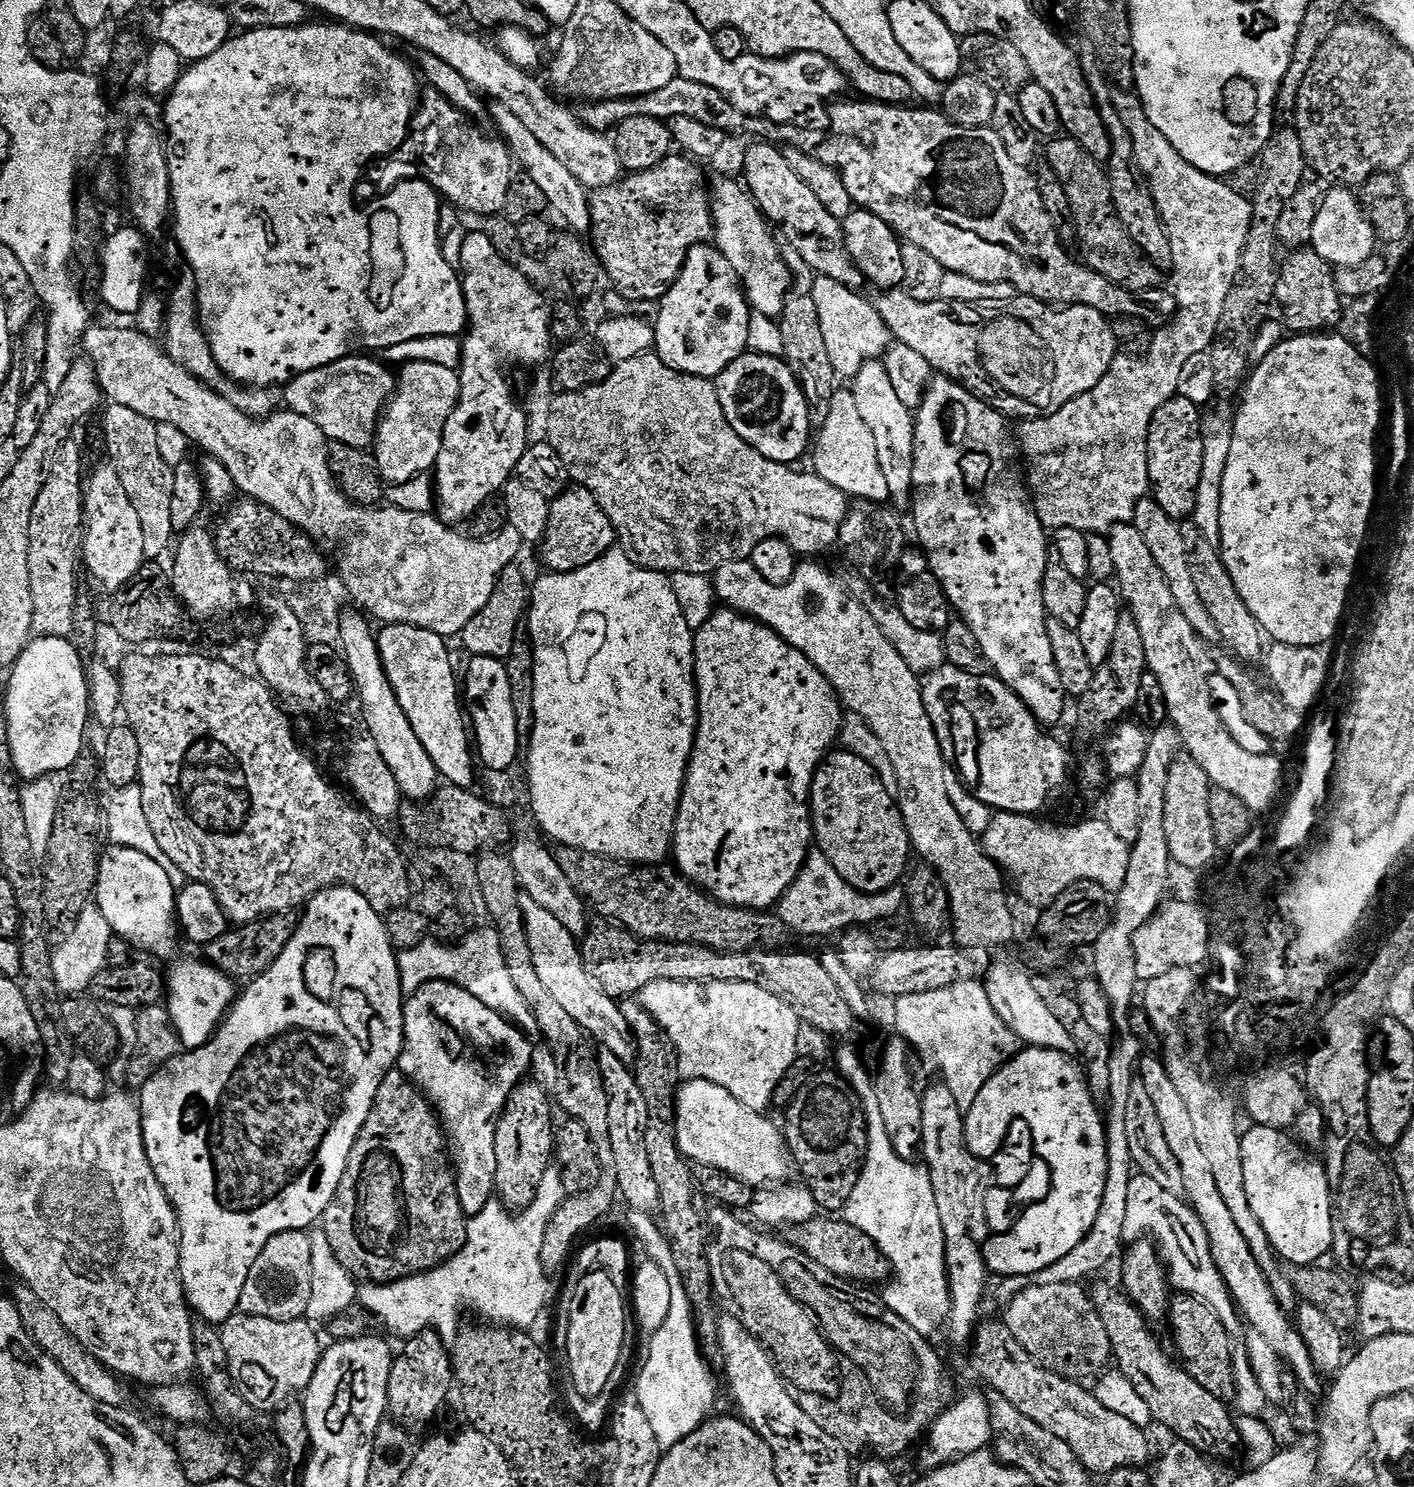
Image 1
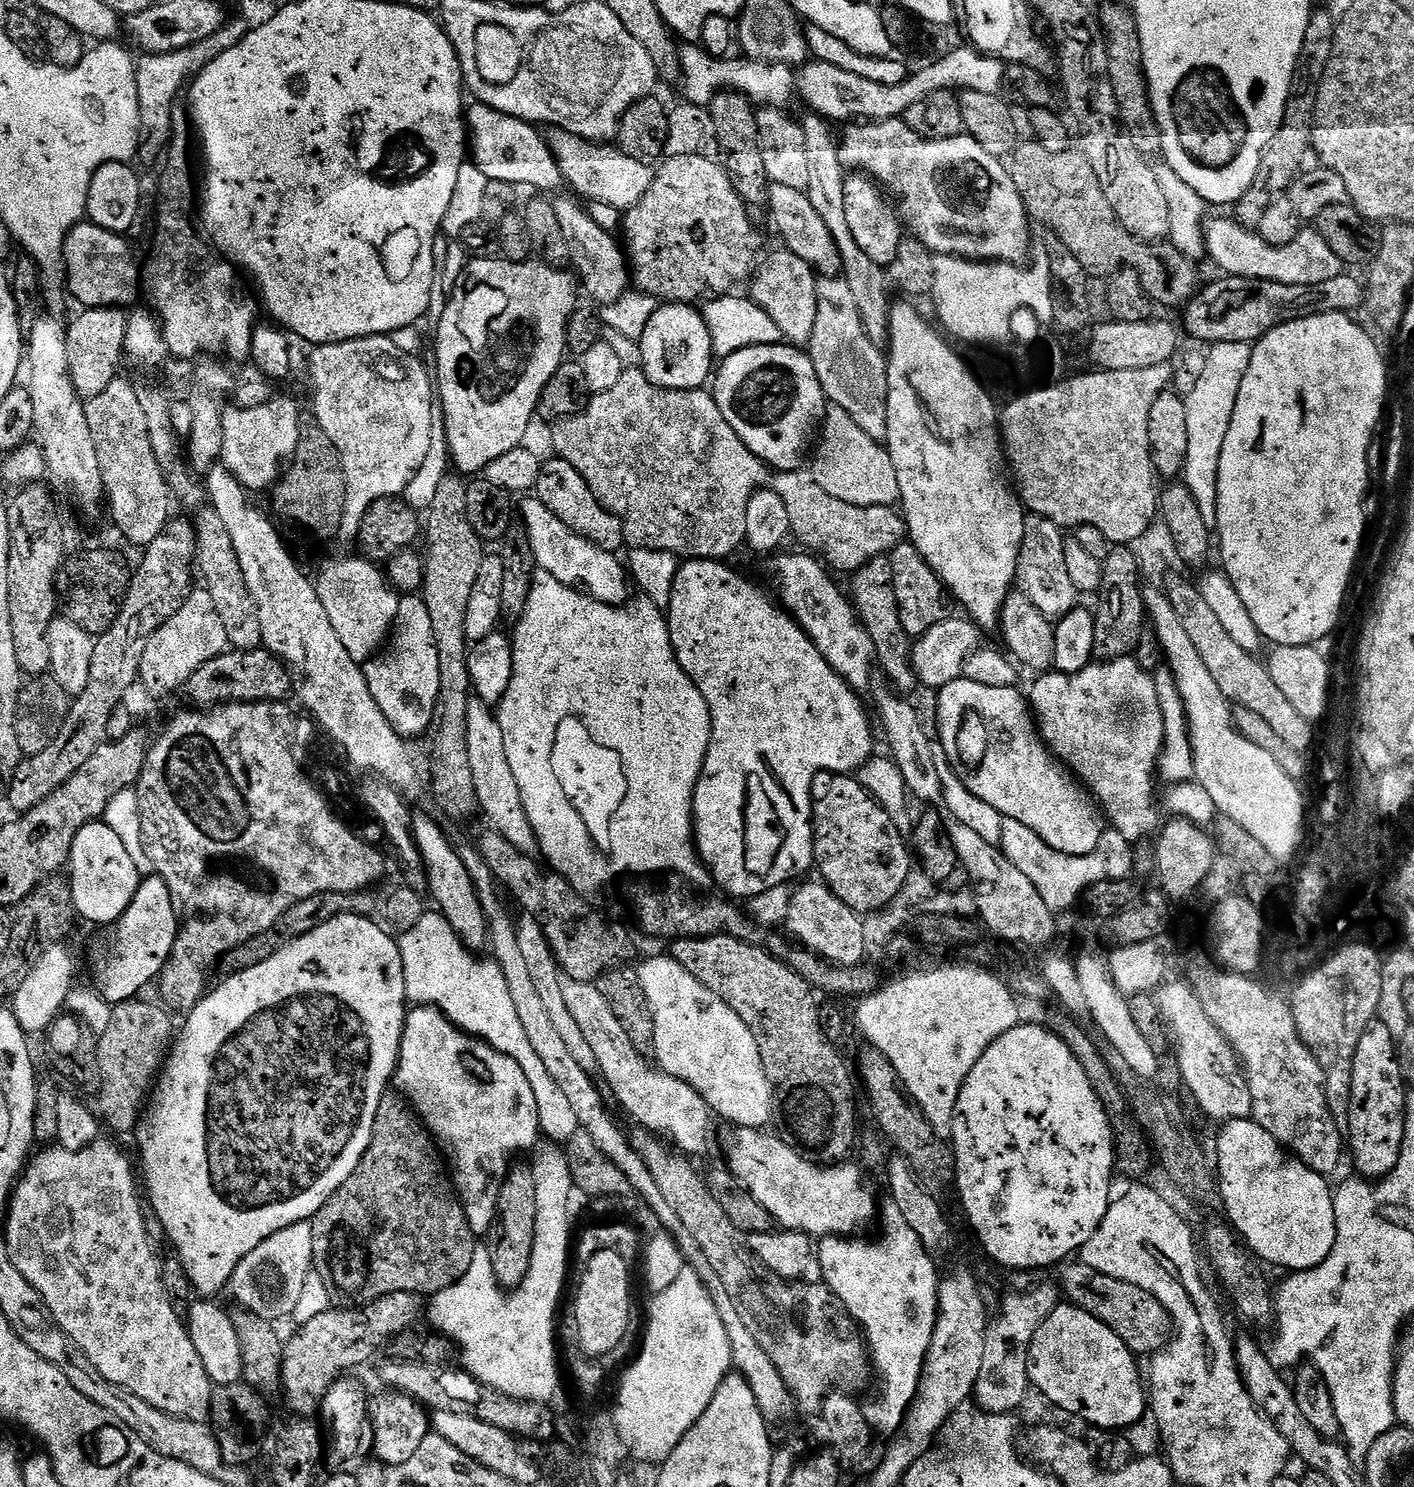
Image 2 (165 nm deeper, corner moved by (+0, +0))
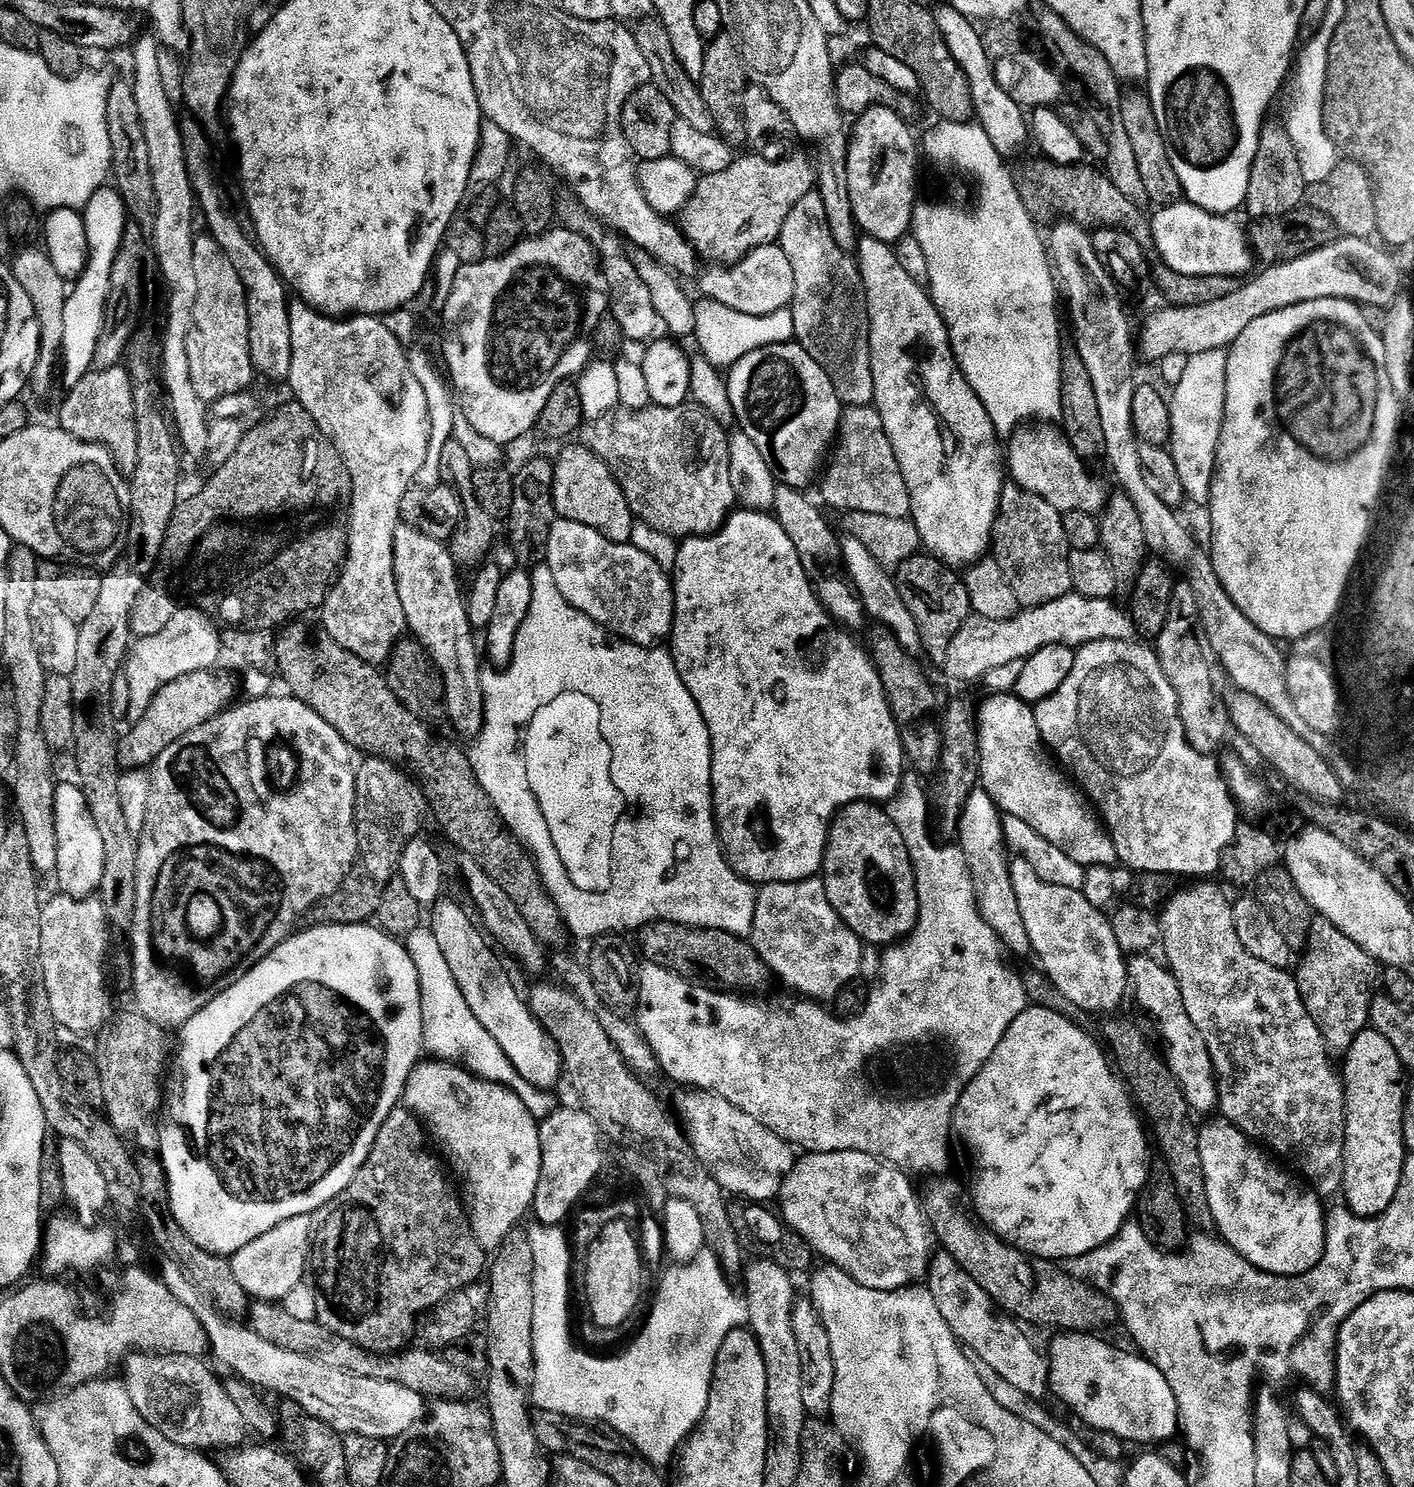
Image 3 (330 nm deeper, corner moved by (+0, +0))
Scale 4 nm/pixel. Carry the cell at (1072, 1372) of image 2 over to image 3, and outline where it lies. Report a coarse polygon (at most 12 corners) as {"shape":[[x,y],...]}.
{"shape":[[1061,1331],[1048,1387],[1090,1429],[1159,1446],[1180,1432],[1158,1366]]}

